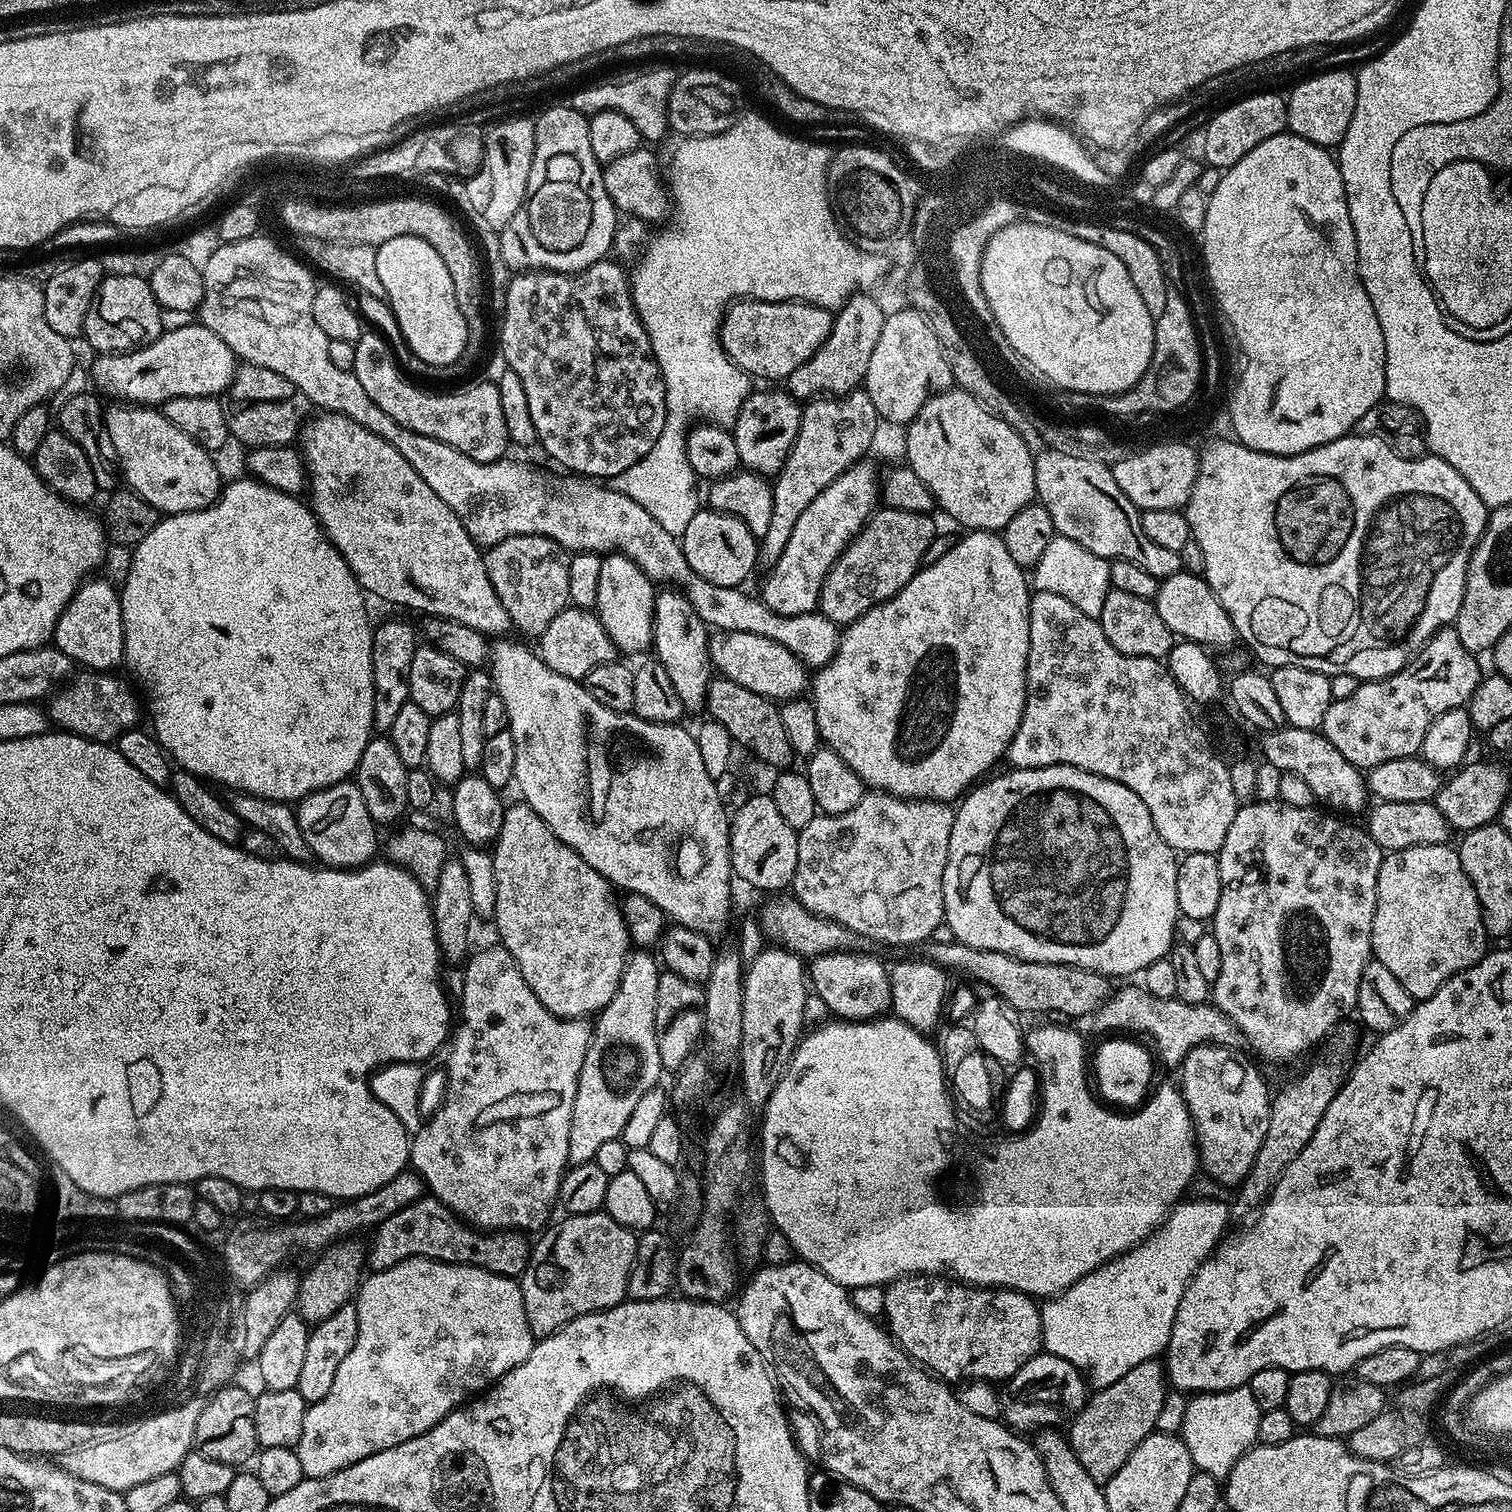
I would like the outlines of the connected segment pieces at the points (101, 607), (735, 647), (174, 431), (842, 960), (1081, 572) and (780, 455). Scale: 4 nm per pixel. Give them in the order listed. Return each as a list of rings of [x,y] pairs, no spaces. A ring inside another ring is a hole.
[[[96,579],[85,580],[70,598],[66,610],[62,610],[56,623],[54,644],[77,665],[85,664],[85,669],[108,672],[124,664],[122,606],[117,585]]]
[[[717,631],[709,639],[708,653],[713,669],[723,679],[738,682],[738,686],[746,686],[746,690],[754,690],[754,694],[762,694],[767,700],[791,702],[809,691],[810,672],[806,665],[786,646],[762,638],[762,634]]]
[[[127,402],[116,407],[120,408],[103,413],[102,424],[119,475],[120,472],[124,475],[128,483],[125,485],[131,491],[137,492],[161,514],[202,510],[220,497],[222,479],[219,466],[212,461],[215,460],[213,453],[198,446],[190,434],[182,434],[159,407],[133,406]]]
[[[831,952],[811,957],[806,968],[811,991],[829,1008],[833,1017],[841,1020],[874,1020],[892,1007],[889,965],[868,952]]]
[[[1058,534],[1050,542],[1050,546],[1046,546],[1036,567],[1031,569],[1030,584],[1035,591],[1059,594],[1061,598],[1066,598],[1066,602],[1074,602],[1074,606],[1078,606],[1082,614],[1098,618],[1102,614],[1108,589],[1112,587],[1108,565],[1109,561],[1090,554],[1086,546],[1078,546],[1078,542]]]
[[[768,386],[765,392],[749,391],[748,397],[744,400],[742,410],[738,414],[736,423],[731,425],[730,431],[734,438],[734,446],[738,446],[741,465],[749,472],[757,472],[760,476],[769,478],[775,477],[777,472],[782,470],[790,450],[794,446],[794,438],[798,438],[798,426],[800,425],[801,405],[795,396],[787,390],[781,390],[779,387]]]

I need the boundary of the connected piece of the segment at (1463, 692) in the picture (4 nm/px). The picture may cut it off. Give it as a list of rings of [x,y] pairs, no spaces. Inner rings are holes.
[[[1455,627],[1441,628],[1402,670],[1381,680],[1363,681],[1350,698],[1333,700],[1319,731],[1346,762],[1361,770],[1394,762],[1394,758],[1416,756],[1430,722],[1438,714],[1446,714],[1446,710],[1465,707],[1474,694],[1482,679],[1476,660],[1479,659],[1458,642]]]

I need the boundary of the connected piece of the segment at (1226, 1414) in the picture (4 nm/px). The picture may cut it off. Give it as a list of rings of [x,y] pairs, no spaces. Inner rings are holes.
[[[1247,1386],[1221,1392],[1201,1392],[1193,1395],[1184,1408],[1178,1435],[1190,1450],[1193,1469],[1208,1472],[1218,1481],[1225,1481],[1238,1458],[1257,1443],[1260,1407],[1254,1402]]]

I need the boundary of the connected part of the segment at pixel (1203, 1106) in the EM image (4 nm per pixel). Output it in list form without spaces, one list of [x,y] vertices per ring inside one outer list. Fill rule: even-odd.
[[[1203,1044],[1190,1050],[1190,1054],[1186,1054],[1184,1063],[1178,1069],[1178,1087],[1184,1093],[1192,1128],[1196,1132],[1196,1146],[1200,1150],[1200,1168],[1203,1175],[1205,1172],[1210,1179],[1232,1186],[1239,1186],[1246,1178],[1250,1166],[1254,1166],[1254,1158],[1258,1158],[1262,1138],[1266,1138],[1266,1126],[1270,1126],[1272,1109],[1272,1096],[1268,1092],[1267,1082],[1260,1077],[1259,1070],[1240,1055],[1239,1051],[1217,1044]]]

